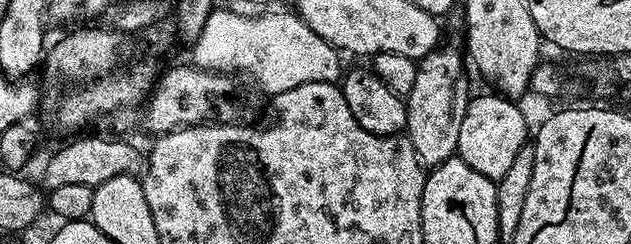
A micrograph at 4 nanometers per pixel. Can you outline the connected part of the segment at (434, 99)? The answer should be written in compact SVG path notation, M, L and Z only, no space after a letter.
M438 46L419 61L415 86L411 86L405 109L407 110L407 135L415 146L415 154L422 165L436 166L455 155L459 142L459 125L471 99L469 76L465 73L467 60L453 48Z

